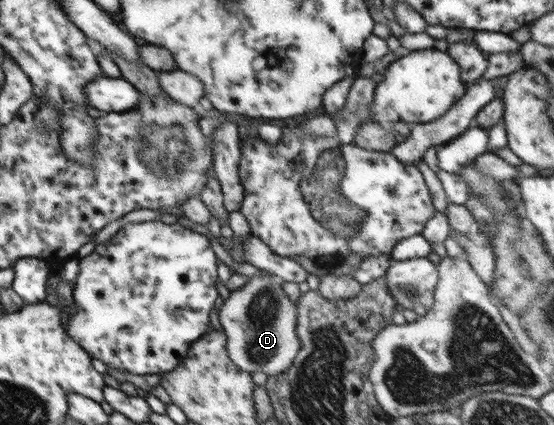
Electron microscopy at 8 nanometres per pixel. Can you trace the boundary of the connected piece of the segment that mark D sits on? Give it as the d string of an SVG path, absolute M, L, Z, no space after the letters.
M265 272L261 277L251 277L239 289L230 292L218 309L223 331L227 336L227 353L231 361L247 373L266 373L274 376L284 372L293 363L301 349L301 342L296 334L297 306L283 289L284 280L273 273Z

